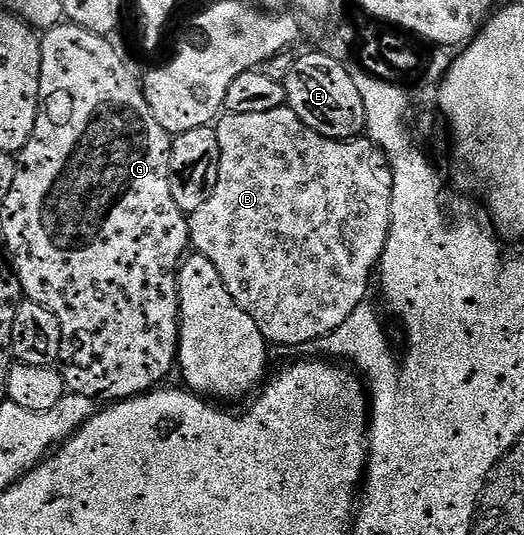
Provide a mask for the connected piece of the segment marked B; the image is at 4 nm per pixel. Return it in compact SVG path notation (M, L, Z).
M282 107L275 111L262 111L255 115L235 115L225 113L216 122L219 135L219 183L215 187L213 197L199 207L188 218L189 239L192 248L218 269L227 291L231 291L231 299L255 319L255 327L263 331L265 340L270 346L305 345L308 341L320 342L328 333L334 333L347 320L347 315L355 311L355 307L366 304L369 293L369 280L374 280L375 270L381 264L381 256L387 243L387 235L391 227L391 195L393 194L393 169L389 166L389 158L384 149L375 142L358 135L352 139L338 139L319 135L295 111Z

